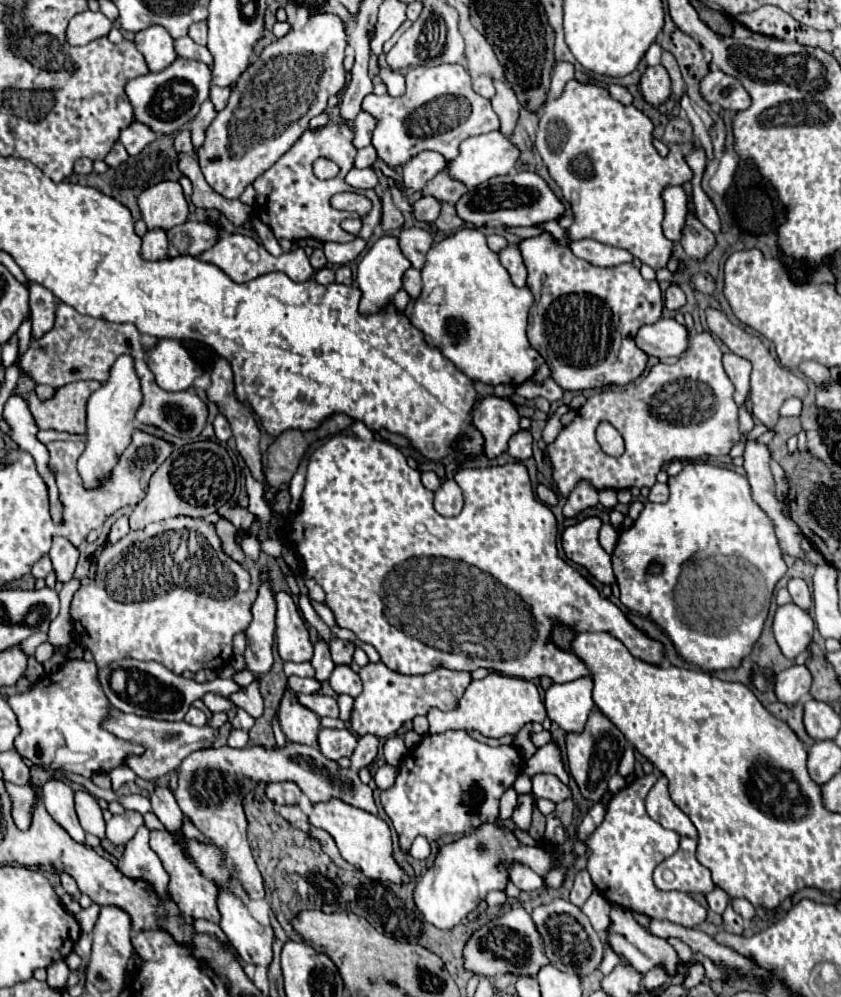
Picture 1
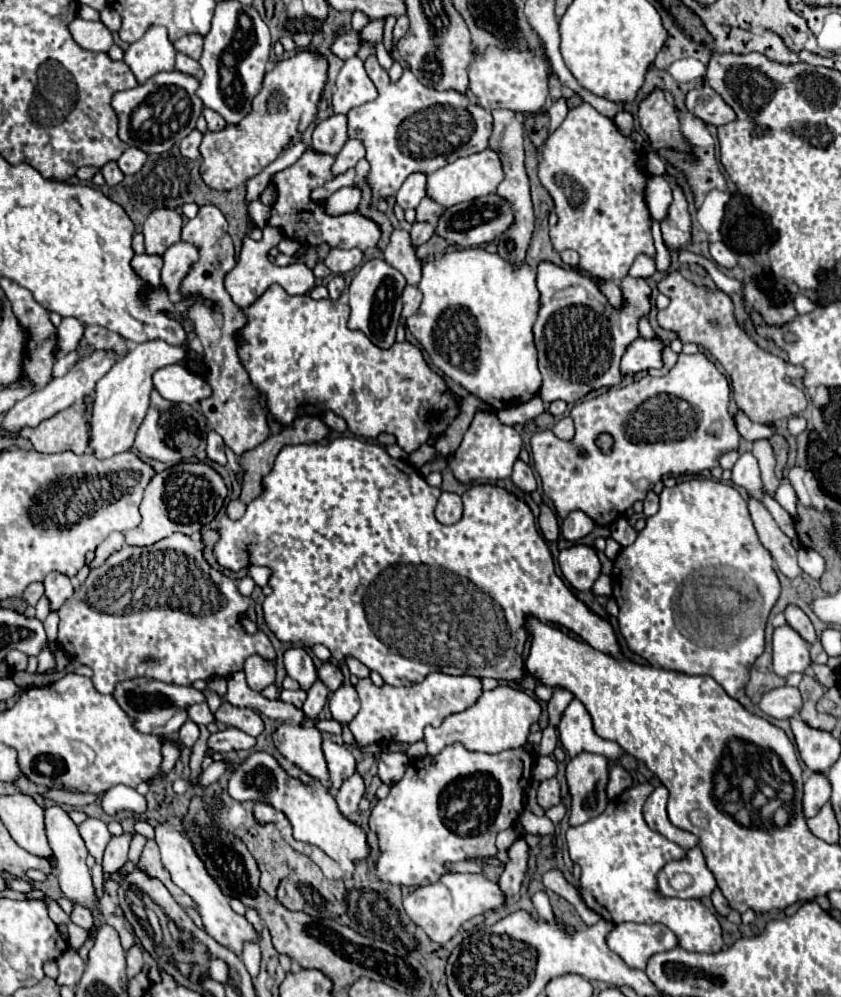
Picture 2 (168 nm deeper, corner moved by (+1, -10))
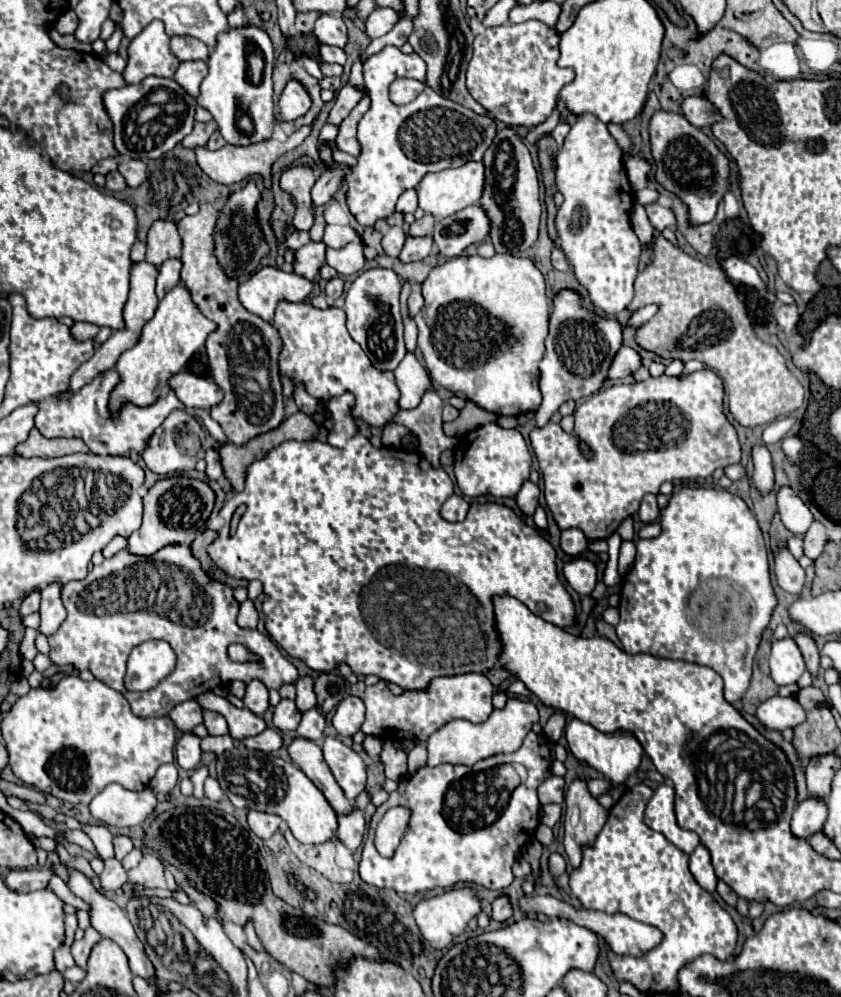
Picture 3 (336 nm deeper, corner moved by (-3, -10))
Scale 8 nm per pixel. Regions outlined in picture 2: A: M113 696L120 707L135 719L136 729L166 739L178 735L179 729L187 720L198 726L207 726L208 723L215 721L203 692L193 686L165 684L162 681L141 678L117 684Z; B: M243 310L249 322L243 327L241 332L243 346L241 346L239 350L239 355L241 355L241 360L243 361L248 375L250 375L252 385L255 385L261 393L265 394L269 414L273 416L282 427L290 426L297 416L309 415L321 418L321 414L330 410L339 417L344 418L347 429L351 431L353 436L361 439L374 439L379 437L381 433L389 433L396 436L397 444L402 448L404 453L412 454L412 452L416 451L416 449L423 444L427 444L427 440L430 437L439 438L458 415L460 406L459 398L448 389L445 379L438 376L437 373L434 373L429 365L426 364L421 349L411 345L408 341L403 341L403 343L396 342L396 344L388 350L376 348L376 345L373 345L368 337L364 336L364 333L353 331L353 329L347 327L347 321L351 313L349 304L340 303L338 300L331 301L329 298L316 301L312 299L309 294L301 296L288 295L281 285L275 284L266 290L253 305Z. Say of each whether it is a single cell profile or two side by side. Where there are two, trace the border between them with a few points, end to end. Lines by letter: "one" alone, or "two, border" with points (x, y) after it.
A: two, border (204, 702), (196, 702), (187, 707), (186, 714), (188, 719)
B: one

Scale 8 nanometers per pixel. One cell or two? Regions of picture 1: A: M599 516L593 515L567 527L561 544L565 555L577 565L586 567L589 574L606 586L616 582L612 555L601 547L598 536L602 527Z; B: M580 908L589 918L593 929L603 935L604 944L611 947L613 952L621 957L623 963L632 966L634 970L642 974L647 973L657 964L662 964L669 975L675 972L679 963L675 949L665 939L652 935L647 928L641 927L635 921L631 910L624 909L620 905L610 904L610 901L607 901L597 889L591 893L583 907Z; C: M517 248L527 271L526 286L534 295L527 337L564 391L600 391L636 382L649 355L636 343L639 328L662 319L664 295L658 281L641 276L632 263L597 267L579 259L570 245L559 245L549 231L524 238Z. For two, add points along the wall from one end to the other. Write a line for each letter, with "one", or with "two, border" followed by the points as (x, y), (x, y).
A: one
B: two, border (611, 904), (608, 915), (609, 924), (603, 934)
C: one

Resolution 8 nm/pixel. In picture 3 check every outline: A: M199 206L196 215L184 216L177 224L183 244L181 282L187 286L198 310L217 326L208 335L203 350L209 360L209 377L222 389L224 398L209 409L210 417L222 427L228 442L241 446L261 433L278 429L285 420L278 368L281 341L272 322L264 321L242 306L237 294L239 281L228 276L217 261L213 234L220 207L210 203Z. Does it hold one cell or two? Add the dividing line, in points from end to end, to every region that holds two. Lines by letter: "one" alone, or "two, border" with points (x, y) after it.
A: one

